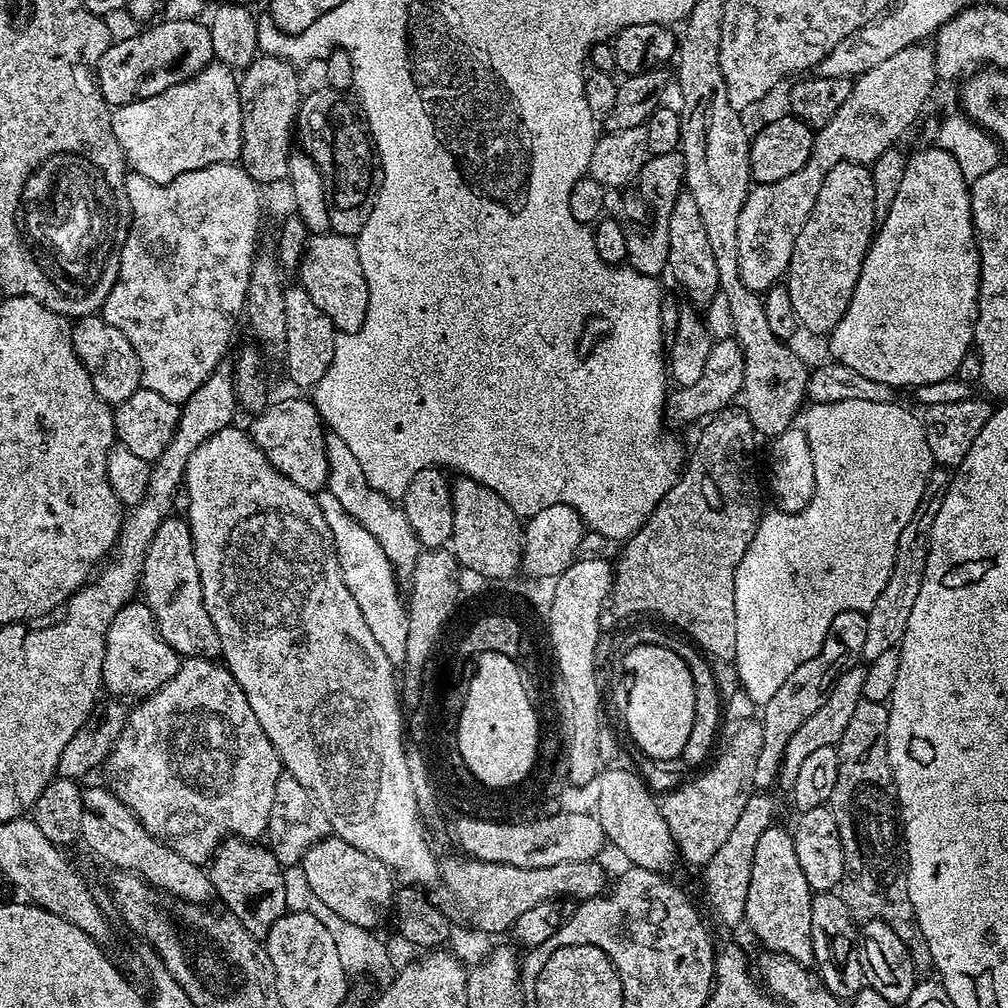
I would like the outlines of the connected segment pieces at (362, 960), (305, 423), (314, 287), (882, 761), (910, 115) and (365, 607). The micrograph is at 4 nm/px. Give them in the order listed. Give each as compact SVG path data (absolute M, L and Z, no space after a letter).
M285 867L284 881L286 882L288 911L314 914L314 918L318 918L322 922L322 926L326 926L326 930L330 930L331 936L334 937L334 947L338 949L338 958L342 961L345 972L353 977L368 975L370 979L377 980L380 986L391 984L394 975L392 956L388 953L387 946L376 937L375 931L362 926L354 926L354 922L346 922L342 918L338 918L338 914L334 914L334 910L330 910L330 906L326 906L326 902L322 902L322 898L318 898L318 894L314 894L310 890L303 867Z
M311 399L280 400L269 403L263 412L255 417L250 427L253 442L266 454L270 466L278 470L294 486L316 494L328 483L328 463L326 462L326 425L320 419L320 411Z
M331 230L309 235L298 275L299 287L304 288L314 301L314 306L318 306L318 310L330 318L337 333L359 330L366 318L368 283L366 274L362 274L362 262L358 262L358 250L353 237L339 236Z
M863 699L858 702L846 734L836 748L838 782L828 804L838 822L838 834L844 851L844 880L839 894L846 902L852 919L857 922L881 920L902 938L916 967L916 975L933 975L930 946L922 938L908 889L908 858L898 823L896 783L888 761L888 704Z
M919 43L910 45L906 50L898 50L898 54L886 58L886 62L874 66L874 70L866 70L866 74L855 77L846 102L842 102L842 107L835 112L834 118L830 118L830 122L826 122L826 126L819 128L813 135L812 153L806 166L781 178L779 182L756 184L749 192L742 206L742 214L738 214L738 266L742 282L750 291L764 294L787 273L788 263L794 254L794 242L798 242L798 234L802 234L802 226L806 226L810 210L814 210L814 202L818 198L818 190L822 190L822 182L826 182L826 174L830 174L830 170L834 170L834 166L838 166L843 160L851 164L871 165L887 148L900 142L896 140L902 139L904 131L915 122L932 87L938 84L936 53L931 47L924 47L928 46Z
M324 494L318 501L326 518L326 526L330 526L330 534L334 538L338 562L342 566L342 578L346 586L350 586L350 594L354 594L354 602L358 602L358 610L362 610L362 618L365 619L366 626L370 626L370 634L378 638L378 646L386 650L393 665L403 665L408 638L405 633L404 614L408 609L402 599L402 588L400 592L396 585L398 577L390 558L386 558L386 550L378 546L374 534L367 532L353 516L342 510L342 506L333 496Z

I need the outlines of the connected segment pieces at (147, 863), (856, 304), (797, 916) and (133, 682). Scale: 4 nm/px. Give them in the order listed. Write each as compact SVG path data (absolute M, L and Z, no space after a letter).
M107 787L83 789L84 793L84 813L82 814L82 826L80 827L80 840L94 855L100 860L105 860L108 864L113 864L121 873L135 874L144 879L145 885L158 888L162 892L169 892L171 896L177 896L179 900L184 900L187 904L198 904L201 906L209 903L208 899L213 899L211 875L201 865L194 862L186 862L182 854L174 854L163 842L154 839L138 822L138 818L132 811L124 805L117 796Z
M939 146L920 148L913 156L909 155L904 162L902 183L898 185L898 194L894 194L894 202L890 205L890 214L879 221L873 235L872 244L862 262L862 270L858 274L858 282L854 286L854 294L850 298L850 306L846 306L846 314L842 314L842 322L834 326L827 337L828 348L832 351L831 359L858 371L871 381L886 383L892 389L911 390L918 386L926 386L930 382L942 382L955 377L958 366L962 366L962 358L970 351L976 334L976 303L980 297L980 252L976 249L976 232L972 229L972 194L969 181L964 179L958 162L948 151Z
M773 826L762 834L754 850L754 870L750 870L750 890L746 894L744 920L769 952L788 956L805 966L814 961L810 938L810 906L813 890L802 874L798 854L794 854L794 838L786 827Z
M147 603L127 604L122 606L122 610L118 610L118 614L114 614L114 622L110 622L110 630L106 634L103 687L107 691L109 688L116 698L151 696L163 684L170 682L174 674L178 674L181 659L162 638Z

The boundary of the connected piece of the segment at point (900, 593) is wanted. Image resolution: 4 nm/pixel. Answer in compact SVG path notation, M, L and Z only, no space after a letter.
M933 467L926 490L922 494L922 502L918 510L914 510L914 518L898 534L898 550L894 558L894 566L890 570L890 582L878 594L878 602L868 609L866 615L866 646L862 653L865 661L878 658L885 650L896 648L900 639L906 634L906 622L910 622L910 610L914 610L914 602L918 599L918 590L922 586L922 574L926 574L926 554L928 553L928 535L934 522L934 514L938 514L938 506L948 489L949 473L945 469Z

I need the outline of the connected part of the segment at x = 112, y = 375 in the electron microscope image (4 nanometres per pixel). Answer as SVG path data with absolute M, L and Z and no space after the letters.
M103 315L79 317L72 324L72 345L90 374L90 382L94 382L94 390L107 404L115 406L126 402L130 394L134 394L142 387L140 363L134 346L130 346L126 334L110 326L110 322L106 322Z

